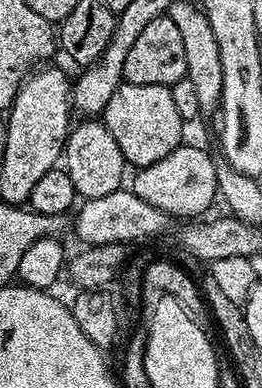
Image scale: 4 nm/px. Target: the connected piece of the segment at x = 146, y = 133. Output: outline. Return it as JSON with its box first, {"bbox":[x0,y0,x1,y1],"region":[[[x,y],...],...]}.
{"bbox":[102,83,185,167],"region":[[[122,83],[110,103],[106,103],[102,122],[112,133],[114,140],[121,148],[125,162],[132,167],[143,167],[158,163],[170,151],[181,144],[180,136],[185,121],[174,107],[174,95],[167,85],[129,85]]]}

